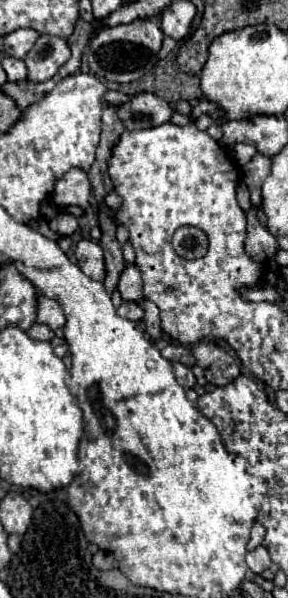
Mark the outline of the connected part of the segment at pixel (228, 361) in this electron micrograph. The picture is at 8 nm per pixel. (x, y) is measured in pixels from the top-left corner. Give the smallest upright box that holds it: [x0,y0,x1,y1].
[193,341,241,385]

